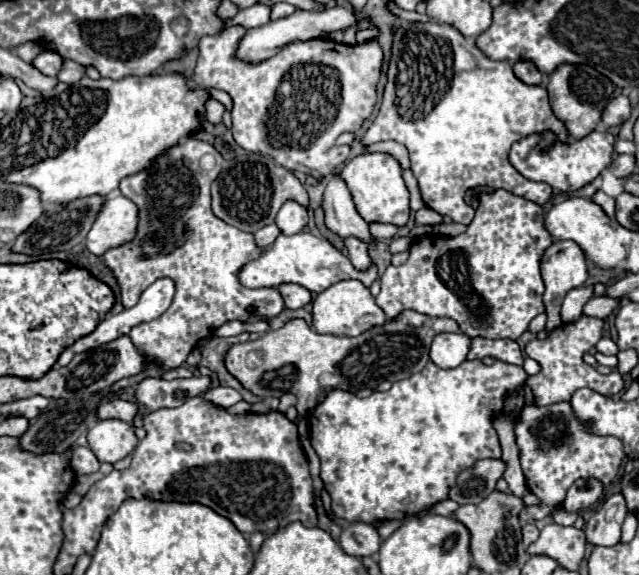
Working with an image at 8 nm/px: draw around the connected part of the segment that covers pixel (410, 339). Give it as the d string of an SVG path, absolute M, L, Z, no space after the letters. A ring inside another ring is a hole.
M402 310L394 320L388 320L384 326L374 326L366 332L362 332L356 338L348 338L348 336L332 336L332 334L318 334L310 328L310 324L302 318L294 318L290 322L286 322L282 328L278 330L270 330L264 336L260 336L254 342L244 342L244 344L234 344L228 354L226 354L226 368L230 370L232 376L236 376L242 386L246 390L250 390L252 394L260 396L260 398L268 398L268 396L276 396L280 398L286 392L292 392L298 396L298 414L306 416L318 402L322 402L322 398L330 392L330 390L348 390L348 392L356 392L360 388L374 388L378 380L402 380L408 378L410 374L416 374L418 370L422 370L428 362L428 348L430 342L436 334L440 332L458 332L458 324L450 318L432 318L414 310ZM252 350L260 350L260 358L262 364L260 366L250 366L248 364L248 356Z

